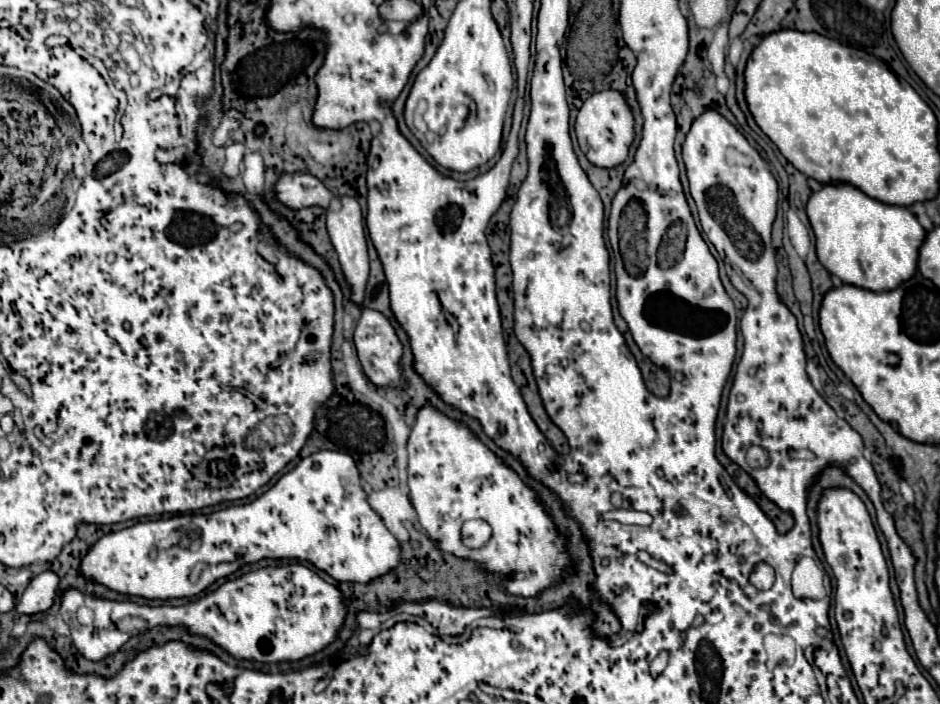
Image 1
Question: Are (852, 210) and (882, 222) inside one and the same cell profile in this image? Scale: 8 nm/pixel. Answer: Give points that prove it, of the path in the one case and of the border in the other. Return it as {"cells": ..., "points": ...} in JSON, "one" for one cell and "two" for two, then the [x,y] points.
{"cells":"one","points":[[869,217]]}

